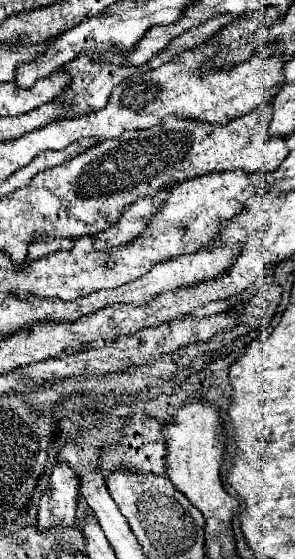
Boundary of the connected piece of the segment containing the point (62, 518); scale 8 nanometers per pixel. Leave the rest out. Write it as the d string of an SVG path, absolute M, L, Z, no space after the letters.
M56 464L50 476L50 486L40 498L38 528L46 532L52 526L70 528L76 520L78 478L68 464Z

